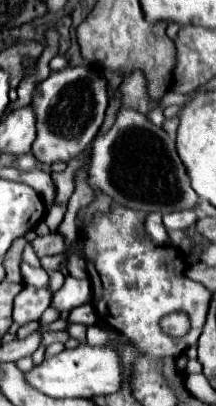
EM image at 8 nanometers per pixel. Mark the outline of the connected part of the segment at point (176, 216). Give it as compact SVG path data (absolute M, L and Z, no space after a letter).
M169 213L169 215L163 215L163 225L167 229L183 229L183 227L189 227L195 223L195 213Z

